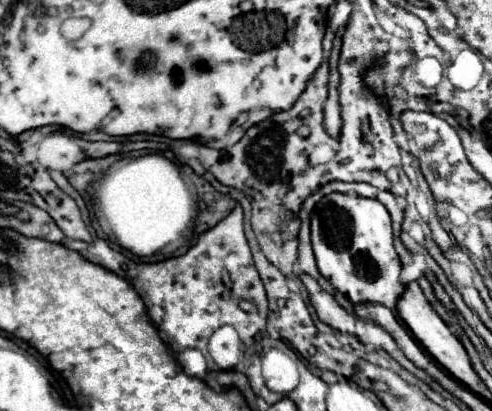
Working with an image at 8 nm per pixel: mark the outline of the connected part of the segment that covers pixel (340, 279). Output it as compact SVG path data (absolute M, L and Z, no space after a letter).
M329 194L317 206L311 220L311 242L317 268L337 292L353 304L383 304L397 314L397 302L405 292L401 282L401 258L393 246L393 228L387 208L379 200Z

